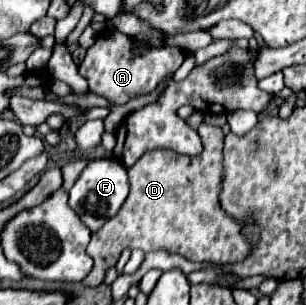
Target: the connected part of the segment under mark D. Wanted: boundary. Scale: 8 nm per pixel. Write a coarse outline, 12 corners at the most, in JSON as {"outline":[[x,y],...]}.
{"outline":[[224,134],[144,154],[92,234],[96,288],[124,248],[232,264],[254,246],[220,206]]}

